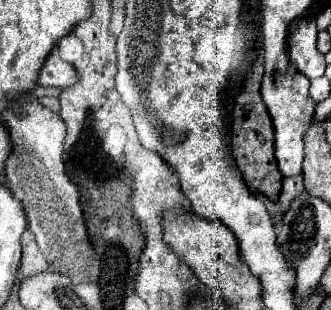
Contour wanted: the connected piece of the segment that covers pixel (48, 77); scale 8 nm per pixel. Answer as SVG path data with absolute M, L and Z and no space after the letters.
M53 49L51 55L47 57L41 73L39 73L39 85L43 87L57 87L65 89L79 83L79 73L73 67L73 63L67 63L59 57L59 51Z

